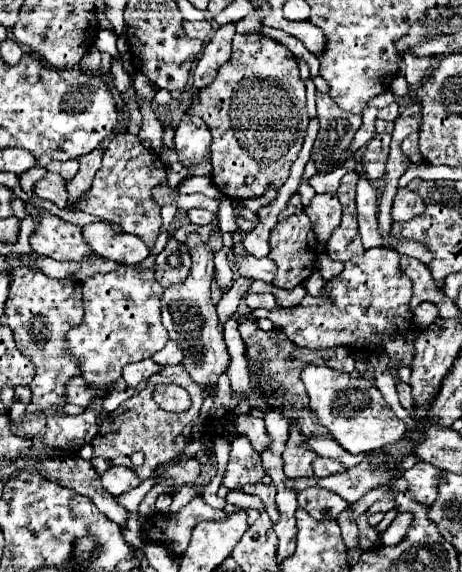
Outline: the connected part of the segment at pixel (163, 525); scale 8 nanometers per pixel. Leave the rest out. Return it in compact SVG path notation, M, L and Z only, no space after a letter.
M196 496L178 514L148 516L144 526L144 540L170 544L172 554L184 554L190 542L192 528L202 520L220 520L220 518L226 518L224 510L214 510L202 500L202 496Z

